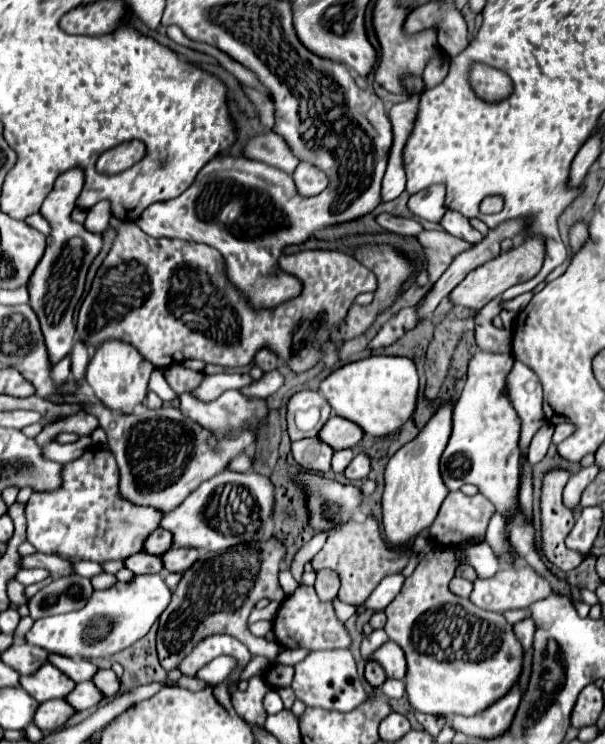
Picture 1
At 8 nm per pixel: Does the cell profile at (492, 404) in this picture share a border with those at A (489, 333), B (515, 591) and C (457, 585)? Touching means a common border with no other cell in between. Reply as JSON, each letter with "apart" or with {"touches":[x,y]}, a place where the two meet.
{"A":{"touches":[493,352]},"B":{"touches":[538,574]},"C":"apart"}

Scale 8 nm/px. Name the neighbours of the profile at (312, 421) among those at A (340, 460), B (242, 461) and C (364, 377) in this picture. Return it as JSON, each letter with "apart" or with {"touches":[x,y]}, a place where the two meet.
{"A":"apart","B":"apart","C":{"touches":[325,399]}}

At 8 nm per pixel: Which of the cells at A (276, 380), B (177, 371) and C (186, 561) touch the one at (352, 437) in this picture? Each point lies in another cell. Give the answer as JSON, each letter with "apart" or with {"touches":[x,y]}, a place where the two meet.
{"A":"apart","B":"apart","C":"apart"}

